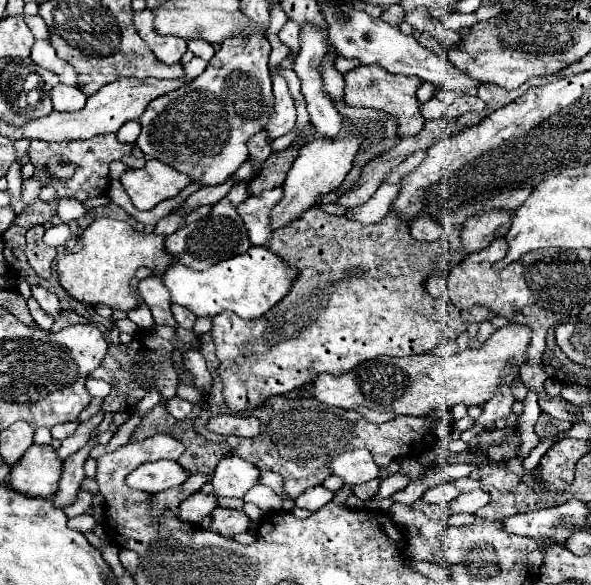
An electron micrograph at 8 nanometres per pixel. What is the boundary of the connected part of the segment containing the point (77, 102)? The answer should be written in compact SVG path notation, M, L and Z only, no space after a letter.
M58 84L52 88L50 98L56 112L78 112L86 104L86 94L80 88L68 84Z

